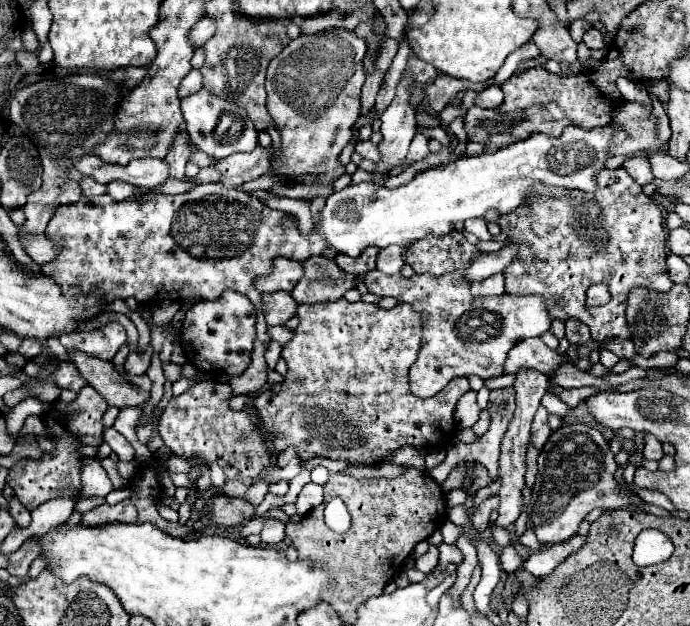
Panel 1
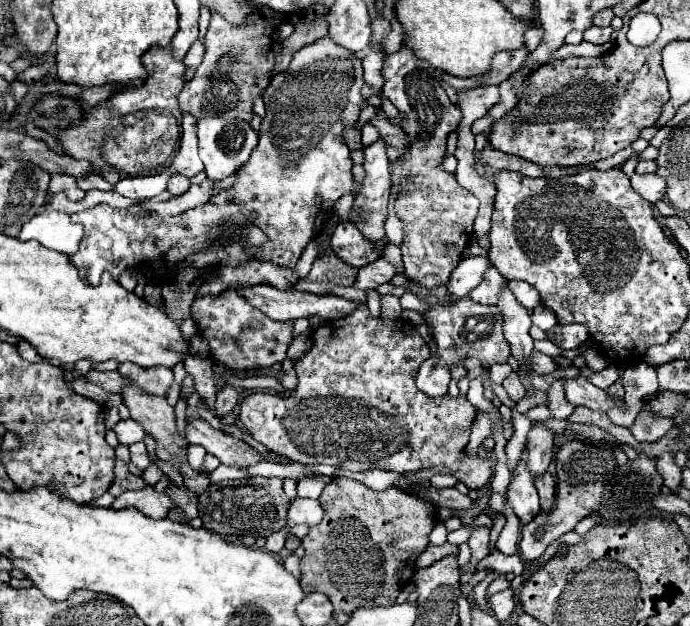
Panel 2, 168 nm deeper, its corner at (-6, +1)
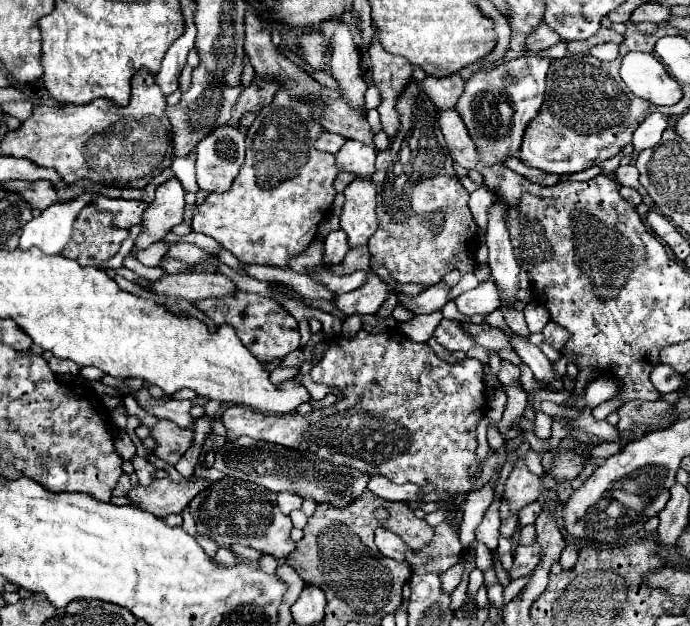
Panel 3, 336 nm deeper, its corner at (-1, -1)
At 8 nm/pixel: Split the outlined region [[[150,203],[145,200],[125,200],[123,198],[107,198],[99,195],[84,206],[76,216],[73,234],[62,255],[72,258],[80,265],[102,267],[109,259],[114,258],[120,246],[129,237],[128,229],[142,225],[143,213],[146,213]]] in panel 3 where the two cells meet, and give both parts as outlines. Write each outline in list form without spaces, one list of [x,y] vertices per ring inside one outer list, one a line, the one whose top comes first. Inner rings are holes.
[[[99,195],[92,199],[94,204],[101,210],[112,211],[114,225],[122,229],[129,229],[135,225],[142,225],[143,213],[146,213],[150,203],[145,200],[125,200],[123,198],[107,198]]]
[[[87,204],[76,216],[71,240],[66,249],[63,249],[62,255],[72,258],[80,265],[102,267],[109,259],[114,258],[127,237],[128,229],[114,225],[112,211],[101,210],[94,204]]]

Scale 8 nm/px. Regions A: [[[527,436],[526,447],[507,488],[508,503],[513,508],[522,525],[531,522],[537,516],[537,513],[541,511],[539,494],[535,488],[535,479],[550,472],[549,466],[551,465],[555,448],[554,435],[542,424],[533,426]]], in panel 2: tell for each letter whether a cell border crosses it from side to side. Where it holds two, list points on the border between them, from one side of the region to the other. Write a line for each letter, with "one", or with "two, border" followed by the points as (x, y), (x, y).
A: two, border (525, 448), (526, 456), (524, 462), (530, 474), (535, 478)

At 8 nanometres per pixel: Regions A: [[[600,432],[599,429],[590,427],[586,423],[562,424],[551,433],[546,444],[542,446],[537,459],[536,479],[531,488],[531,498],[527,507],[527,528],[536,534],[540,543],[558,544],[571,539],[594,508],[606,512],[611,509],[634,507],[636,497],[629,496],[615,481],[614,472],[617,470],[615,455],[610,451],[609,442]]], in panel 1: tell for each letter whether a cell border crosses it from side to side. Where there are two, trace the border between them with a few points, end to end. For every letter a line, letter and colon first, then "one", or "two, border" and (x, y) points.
A: one

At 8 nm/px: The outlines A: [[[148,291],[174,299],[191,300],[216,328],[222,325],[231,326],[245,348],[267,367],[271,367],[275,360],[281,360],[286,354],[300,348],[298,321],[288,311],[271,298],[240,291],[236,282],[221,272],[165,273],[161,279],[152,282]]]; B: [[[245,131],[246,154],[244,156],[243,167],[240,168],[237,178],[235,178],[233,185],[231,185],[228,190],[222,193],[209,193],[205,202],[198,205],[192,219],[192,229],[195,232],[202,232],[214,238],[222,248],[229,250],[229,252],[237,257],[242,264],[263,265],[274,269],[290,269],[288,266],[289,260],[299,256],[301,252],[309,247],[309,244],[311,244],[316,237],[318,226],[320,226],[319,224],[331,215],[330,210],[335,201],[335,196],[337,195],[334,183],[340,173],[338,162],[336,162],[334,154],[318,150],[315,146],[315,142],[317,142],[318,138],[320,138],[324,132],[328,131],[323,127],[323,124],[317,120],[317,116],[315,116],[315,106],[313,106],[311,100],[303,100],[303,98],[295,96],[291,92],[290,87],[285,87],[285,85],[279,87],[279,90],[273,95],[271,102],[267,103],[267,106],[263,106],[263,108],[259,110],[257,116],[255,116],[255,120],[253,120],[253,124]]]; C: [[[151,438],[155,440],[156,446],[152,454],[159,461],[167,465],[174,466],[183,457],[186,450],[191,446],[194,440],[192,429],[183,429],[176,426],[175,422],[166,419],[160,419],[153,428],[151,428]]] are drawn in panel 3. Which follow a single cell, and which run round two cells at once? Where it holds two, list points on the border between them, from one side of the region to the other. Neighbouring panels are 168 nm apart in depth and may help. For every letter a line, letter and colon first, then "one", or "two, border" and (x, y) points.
A: two, border (239, 290), (224, 297), (204, 297), (193, 302)
B: one
C: one

